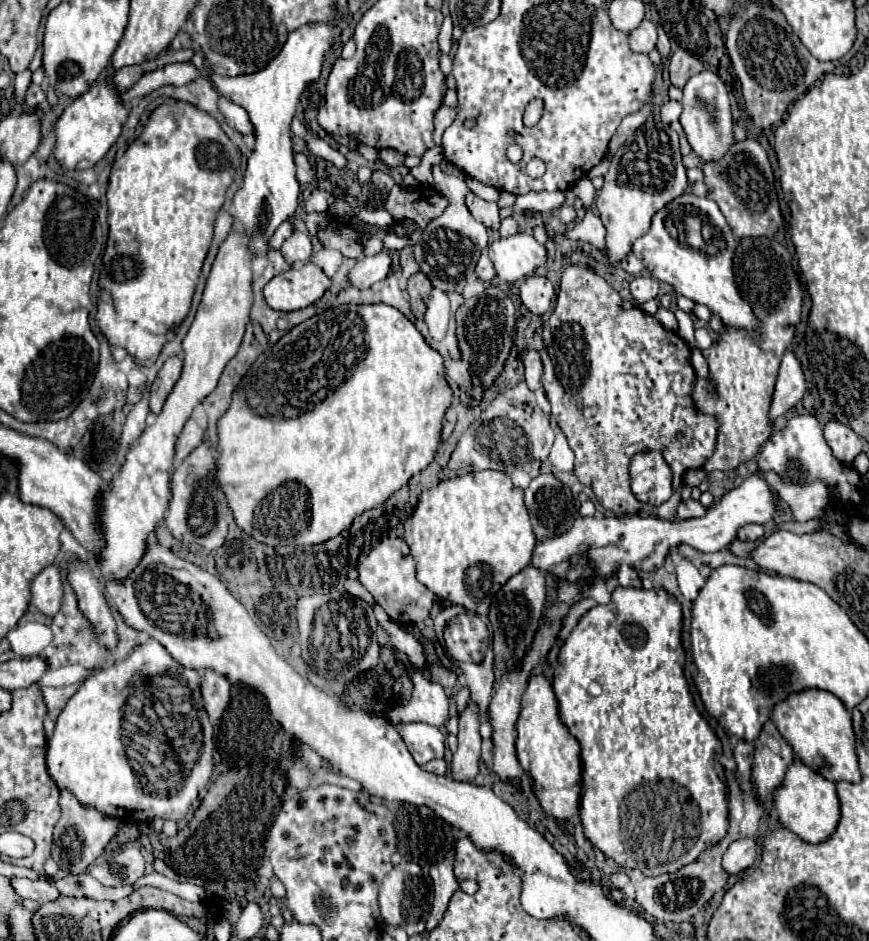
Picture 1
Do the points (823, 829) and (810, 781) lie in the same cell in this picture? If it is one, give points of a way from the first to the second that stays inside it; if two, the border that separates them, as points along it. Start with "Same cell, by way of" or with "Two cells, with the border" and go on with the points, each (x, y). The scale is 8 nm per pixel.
Same cell, by way of (817, 819)

